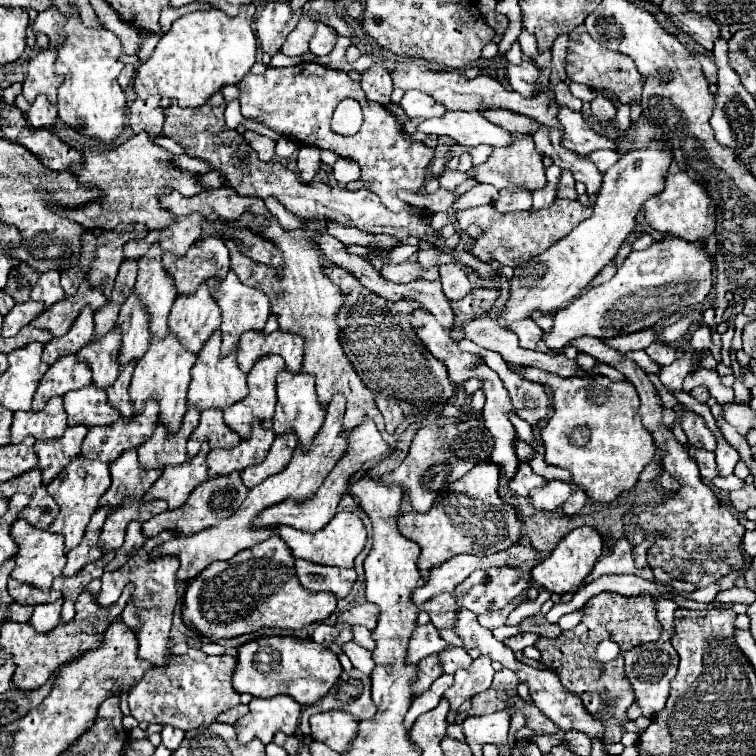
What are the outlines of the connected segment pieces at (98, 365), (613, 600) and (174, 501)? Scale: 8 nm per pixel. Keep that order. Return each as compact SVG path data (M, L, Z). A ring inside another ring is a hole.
M113 328L107 336L101 340L93 340L83 348L83 352L77 354L79 362L87 362L93 372L93 384L97 388L107 390L111 384L115 384L119 376L119 364L115 364L115 356L119 356L121 348L121 334Z
M601 592L597 596L593 596L585 606L585 614L583 620L573 628L563 632L559 638L539 638L535 642L535 646L541 652L539 662L543 662L543 666L551 672L555 672L563 684L565 690L575 692L575 696L579 696L583 700L583 706L587 710L597 710L599 708L599 698L601 702L611 702L615 708L615 718L609 722L609 728L613 730L613 742L619 742L621 736L625 734L625 730L621 728L623 722L627 722L627 710L629 706L635 702L633 696L633 686L631 682L625 678L623 672L623 652L631 650L633 646L645 644L645 642L655 642L661 636L661 624L657 620L657 612L655 612L655 598L649 592L643 592L639 596L621 596L617 592ZM603 640L613 640L619 644L621 652L615 660L611 662L595 662L595 648L599 642Z
M203 444L195 460L189 460L179 468L165 468L159 480L147 492L147 496L143 496L143 502L165 500L169 504L169 510L181 508L187 502L189 494L207 480L207 454L209 448L207 444Z

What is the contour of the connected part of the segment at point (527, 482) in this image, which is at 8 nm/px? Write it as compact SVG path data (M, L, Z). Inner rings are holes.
M521 462L513 480L509 482L509 488L517 494L517 496L527 496L527 492L531 492L531 488L537 488L539 484L545 484L547 480L543 480L541 476L537 476L531 466L527 462Z

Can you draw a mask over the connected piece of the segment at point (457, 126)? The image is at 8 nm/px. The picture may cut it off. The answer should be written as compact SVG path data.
M447 110L441 118L429 118L421 122L419 126L425 134L435 136L449 136L457 144L473 148L479 144L491 144L491 146L511 146L513 136L511 132L491 124L489 120L483 120L479 112L463 112L463 110Z

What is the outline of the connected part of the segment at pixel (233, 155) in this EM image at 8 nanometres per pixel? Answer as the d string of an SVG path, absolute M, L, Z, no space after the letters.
M219 92L209 100L209 104L203 104L199 108L171 106L169 110L165 110L163 136L169 136L175 142L179 142L187 150L189 156L199 156L205 162L209 162L213 166L213 170L225 172L227 186L231 186L241 196L259 196L261 200L273 196L289 212L293 212L301 220L319 220L323 224L333 220L333 222L337 222L341 226L355 226L355 228L359 228L361 232L367 232L367 234L397 236L401 242L405 242L409 236L415 236L415 238L419 238L423 242L429 242L429 244L437 246L439 250L445 248L445 252L449 252L463 266L469 266L479 278L483 278L483 280L497 278L497 270L491 264L481 262L479 258L475 258L469 252L463 252L463 250L457 250L457 248L449 250L445 246L445 240L441 240L437 236L437 230L431 228L431 224L429 224L431 212L429 210L413 208L413 210L403 210L403 212L391 212L381 204L379 196L375 192L369 192L367 188L347 190L347 188L341 188L341 186L327 186L323 182L303 184L283 164L279 164L279 162L275 162L275 164L261 162L257 158L257 152L245 142L245 138L237 130L229 130L225 126L223 112L225 112L225 102L223 102L223 96Z

